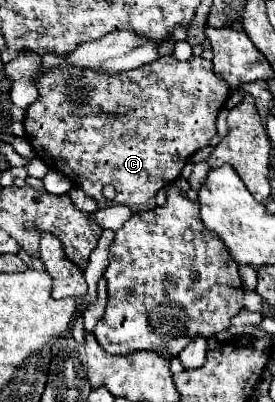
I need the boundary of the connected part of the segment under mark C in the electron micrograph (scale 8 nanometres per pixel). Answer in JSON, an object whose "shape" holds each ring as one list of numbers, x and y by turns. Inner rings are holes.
{"shape":[[166,56,120,74,94,74,94,70,62,66,62,70,46,70,46,74,40,74,36,88,38,98,26,108,24,128,38,158,50,166,66,164,68,168,62,172,72,180,80,178,80,182,74,184,96,198,98,208,126,204,132,212,156,208,156,204,152,204,156,192,180,176,184,164,196,150,208,146,210,138,216,136,216,116,230,94,226,82,214,74,212,62,202,56,192,56,186,62],[106,184,116,188,114,200,104,198,102,188]]}

